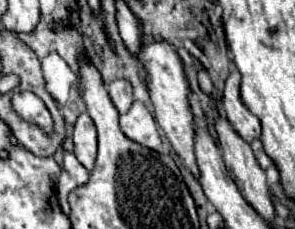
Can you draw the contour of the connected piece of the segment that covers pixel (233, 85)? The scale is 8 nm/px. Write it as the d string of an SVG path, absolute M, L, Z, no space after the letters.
M231 68L227 80L225 80L225 90L223 90L223 110L227 120L231 122L233 130L245 140L245 142L253 142L255 138L261 136L261 124L259 118L253 116L245 104L241 102L239 96L239 82L241 82L241 74L237 72L237 68Z

